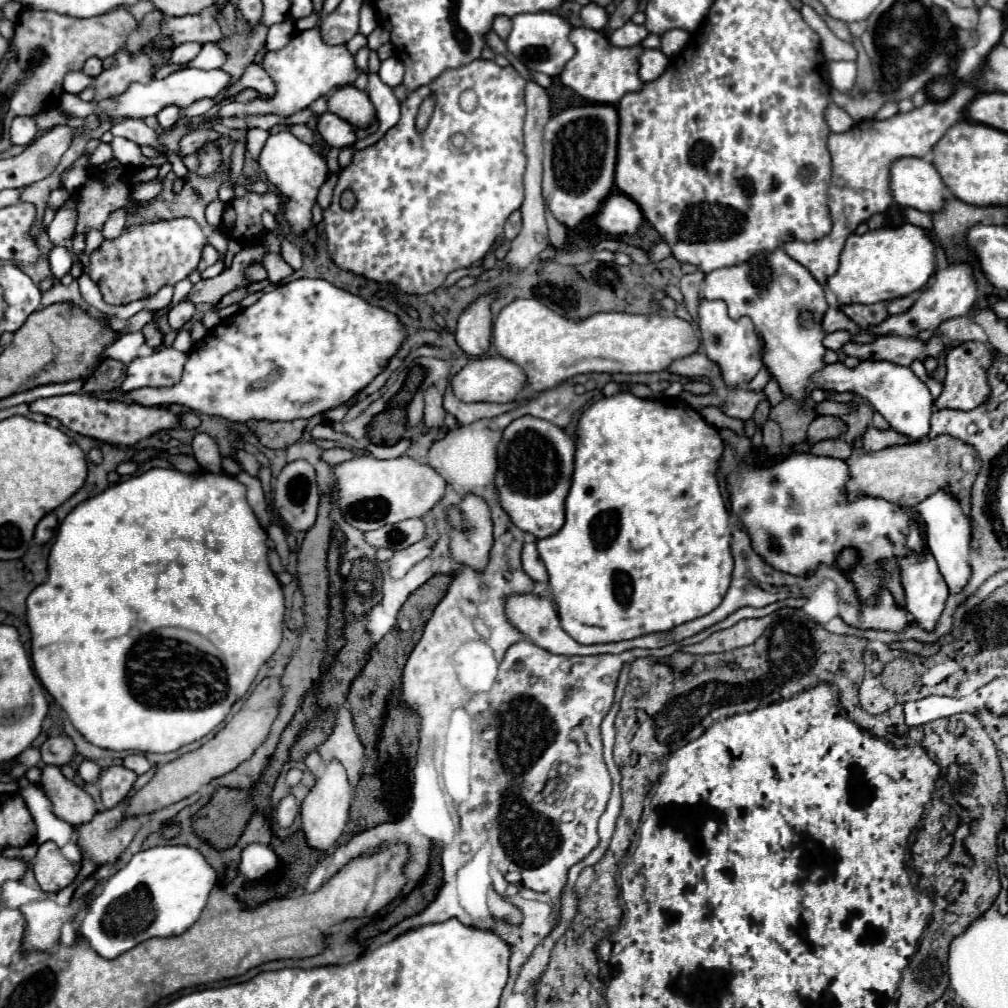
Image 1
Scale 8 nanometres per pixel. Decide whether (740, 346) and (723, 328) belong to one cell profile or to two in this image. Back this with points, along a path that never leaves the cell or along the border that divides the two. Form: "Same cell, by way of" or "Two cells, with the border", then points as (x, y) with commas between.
Same cell, by way of (731, 334)

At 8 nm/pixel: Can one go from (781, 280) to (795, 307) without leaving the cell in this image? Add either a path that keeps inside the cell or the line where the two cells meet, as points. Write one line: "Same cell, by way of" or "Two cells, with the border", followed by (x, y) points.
Same cell, by way of (776, 286), (792, 307)

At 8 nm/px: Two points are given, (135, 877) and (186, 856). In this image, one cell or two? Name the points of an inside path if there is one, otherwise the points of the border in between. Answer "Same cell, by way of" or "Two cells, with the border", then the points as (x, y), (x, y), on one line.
Same cell, by way of (142, 869), (167, 867)

